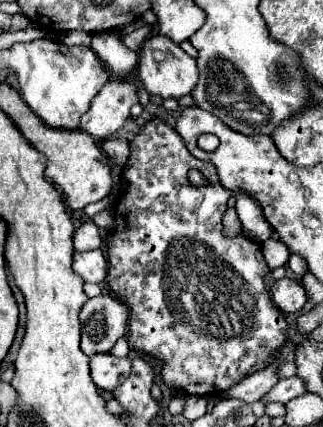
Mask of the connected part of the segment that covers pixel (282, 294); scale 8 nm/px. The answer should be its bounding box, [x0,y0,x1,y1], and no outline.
[271,277,307,313]

